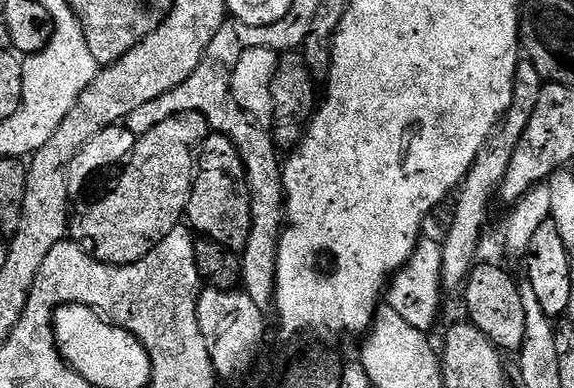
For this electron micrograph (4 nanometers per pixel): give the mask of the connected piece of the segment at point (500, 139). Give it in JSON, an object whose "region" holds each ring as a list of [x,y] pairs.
{"region":[[[520,61],[517,65],[517,73],[513,81],[513,101],[509,109],[499,120],[499,126],[495,132],[487,138],[487,143],[477,153],[477,161],[469,169],[469,173],[463,179],[463,185],[457,192],[454,200],[455,212],[451,215],[451,224],[447,227],[447,240],[442,240],[443,278],[442,290],[458,292],[466,284],[467,276],[471,268],[476,266],[479,255],[479,242],[483,239],[483,226],[487,223],[487,210],[491,202],[496,202],[499,188],[502,187],[505,177],[509,173],[509,165],[517,153],[517,147],[521,145],[521,139],[525,133],[533,113],[537,109],[537,101],[541,97],[541,89],[545,80],[539,76],[537,69],[530,61]]]}

